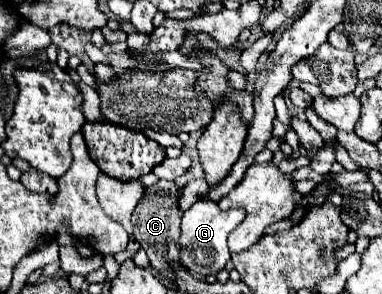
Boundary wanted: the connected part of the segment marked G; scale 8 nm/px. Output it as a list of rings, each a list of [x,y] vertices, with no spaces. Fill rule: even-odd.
[[[195,202],[181,222],[181,264],[195,276],[217,274],[225,268],[231,252],[227,248],[227,236],[243,222],[245,210],[221,210],[215,202]]]

